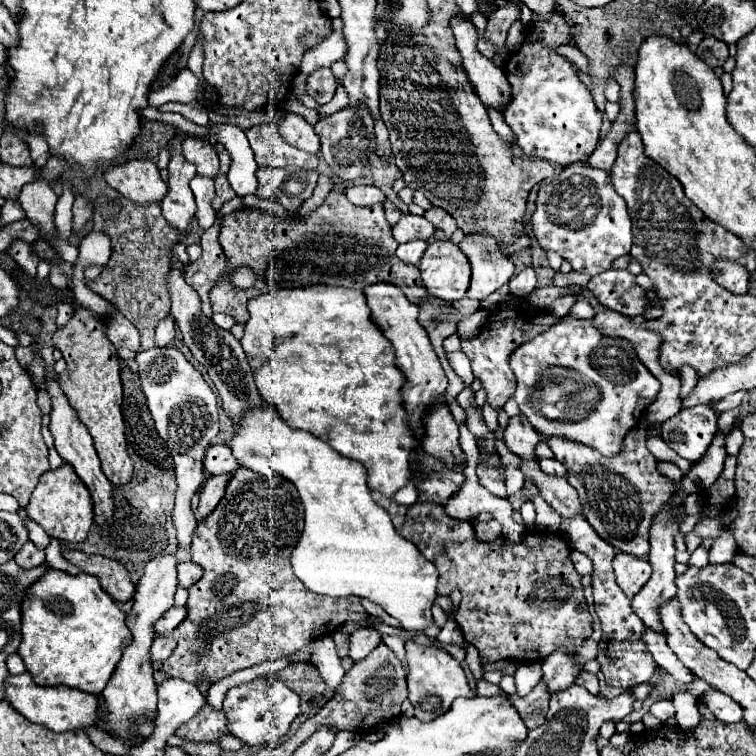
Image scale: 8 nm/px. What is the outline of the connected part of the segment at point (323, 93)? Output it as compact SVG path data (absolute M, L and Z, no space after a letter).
M316 68L306 78L306 94L312 96L318 104L326 104L334 98L336 84L338 82L330 68Z

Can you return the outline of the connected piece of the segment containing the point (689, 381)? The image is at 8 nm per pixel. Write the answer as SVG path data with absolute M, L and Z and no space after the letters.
M686 366L686 372L682 372L680 376L682 376L682 392L680 392L680 394L684 396L684 394L688 394L688 390L692 390L692 386L696 386L696 378L698 378L698 374L696 374L694 368Z

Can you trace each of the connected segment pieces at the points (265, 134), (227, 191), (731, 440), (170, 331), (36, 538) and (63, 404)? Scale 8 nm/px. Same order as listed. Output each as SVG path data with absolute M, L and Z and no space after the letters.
M258 124L246 132L250 146L256 154L258 166L300 166L300 168L318 168L318 158L314 154L302 152L290 146L274 124Z
M218 174L218 176L214 178L214 182L216 182L216 196L214 196L214 200L212 200L212 208L220 208L224 202L232 200L232 198L236 196L236 192L234 192L232 186L228 184L226 174Z
M740 428L732 430L732 434L728 434L728 454L736 456L740 452L740 448L742 448L742 442L744 442L742 430Z
M166 316L156 326L156 346L168 346L172 342L174 334L176 334L176 330L174 330L174 318Z
M18 510L18 514L28 522L28 532L30 532L30 540L36 544L36 546L40 546L42 550L46 550L46 546L50 544L50 536L42 530L42 526L38 526L38 524L34 524L32 520L28 520L26 518L26 510Z
M50 376L46 378L46 384L48 384L48 394L52 396L52 412L50 412L50 432L54 436L54 446L58 450L58 454L76 470L78 478L84 482L84 486L88 488L90 492L90 498L92 498L92 504L94 504L94 522L98 526L104 526L108 518L112 518L112 510L114 510L114 504L112 504L112 484L108 482L108 478L104 476L102 468L100 468L100 460L98 460L98 454L94 450L94 442L92 442L92 436L88 434L88 430L84 428L84 424L76 418L76 412L70 408L64 392L60 390L60 384L56 380L52 380Z

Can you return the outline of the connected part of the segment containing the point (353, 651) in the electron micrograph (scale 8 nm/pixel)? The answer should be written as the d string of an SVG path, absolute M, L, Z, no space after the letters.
M358 628L350 634L350 656L352 660L362 660L368 656L378 644L382 642L382 636L374 628Z

